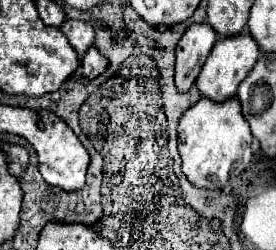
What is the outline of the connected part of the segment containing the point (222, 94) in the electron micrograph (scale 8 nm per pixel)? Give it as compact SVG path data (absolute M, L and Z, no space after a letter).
M248 34L220 38L214 44L210 56L204 62L204 68L198 74L196 86L198 86L200 94L210 98L212 102L226 102L226 100L234 98L240 82L248 76L248 72L252 70L252 66L256 64L258 58L260 58L260 48L258 48L258 44L254 44L254 40Z

